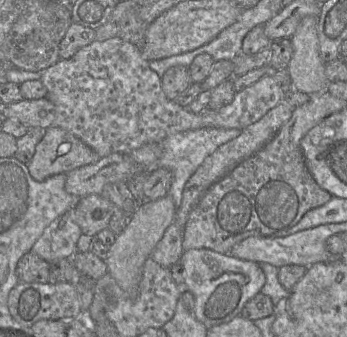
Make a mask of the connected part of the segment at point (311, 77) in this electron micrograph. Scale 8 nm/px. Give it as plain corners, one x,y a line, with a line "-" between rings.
307,16
290,38
293,55
288,64
294,90
316,95
327,91
330,84
325,73
326,64
320,56
318,26
319,16

